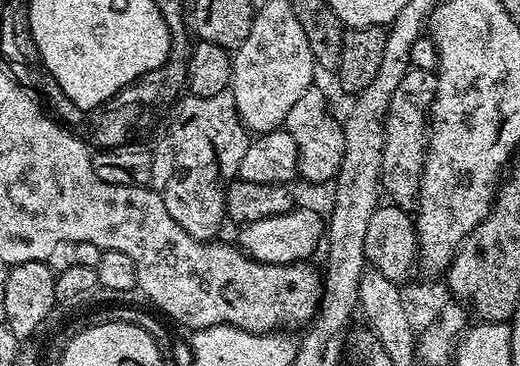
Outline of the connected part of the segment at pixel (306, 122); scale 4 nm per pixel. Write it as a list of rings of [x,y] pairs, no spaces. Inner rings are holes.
[[[312,85],[301,98],[297,98],[296,105],[286,115],[284,129],[296,144],[298,175],[307,182],[330,183],[339,172],[344,157],[344,132],[331,112],[328,95],[318,85]]]

